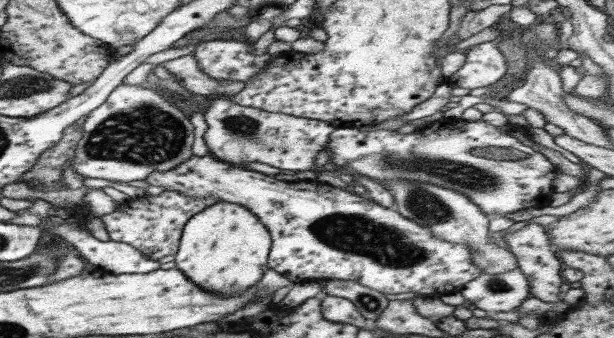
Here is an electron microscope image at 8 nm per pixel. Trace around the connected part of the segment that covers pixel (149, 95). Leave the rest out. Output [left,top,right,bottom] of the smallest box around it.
[72,82,193,183]

